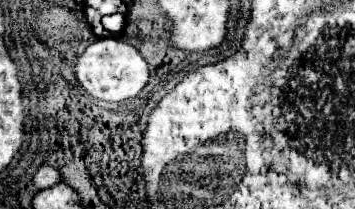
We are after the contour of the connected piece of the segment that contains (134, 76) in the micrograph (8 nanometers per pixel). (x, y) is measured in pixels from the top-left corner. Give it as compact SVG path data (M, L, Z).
M105 37L97 39L83 51L75 65L75 77L81 83L81 87L95 99L125 101L129 97L135 97L147 85L149 69L145 59L133 45L127 45L115 37Z

